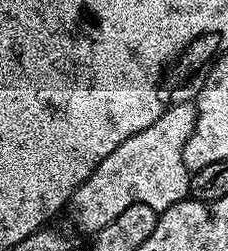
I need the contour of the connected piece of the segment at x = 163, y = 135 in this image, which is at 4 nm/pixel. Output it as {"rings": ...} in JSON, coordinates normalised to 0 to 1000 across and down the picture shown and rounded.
{"rings":[[[798,402],[741,422],[689,490],[654,490],[636,522],[588,530],[513,586],[513,602],[461,618],[408,697],[390,697],[390,713],[373,713],[311,777],[303,853],[333,904],[364,928],[412,936],[443,904],[478,904],[478,888],[496,888],[548,825],[583,825],[583,809],[636,809],[636,825],[711,841],[807,797],[838,749],[838,689],[811,665],[803,606],[860,490],[851,414]]]}

